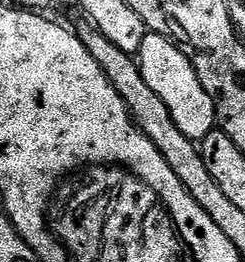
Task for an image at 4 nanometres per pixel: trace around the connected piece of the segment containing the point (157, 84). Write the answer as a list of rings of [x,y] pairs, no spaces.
[[[148,33],[144,37],[144,45],[140,45],[136,58],[142,74],[141,79],[148,81],[152,93],[156,93],[156,97],[160,97],[164,105],[168,105],[168,113],[172,113],[172,121],[176,121],[184,137],[200,141],[216,129],[218,122],[216,100],[208,97],[204,85],[200,85],[200,77],[196,77],[192,61],[188,61],[188,57],[175,43]]]

